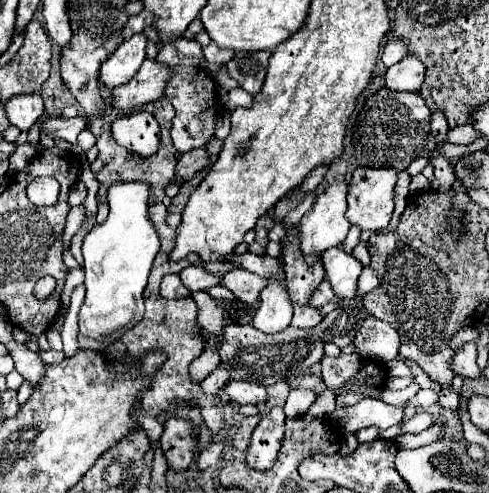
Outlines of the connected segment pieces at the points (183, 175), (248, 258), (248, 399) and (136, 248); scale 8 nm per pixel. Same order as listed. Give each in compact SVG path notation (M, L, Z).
M197 148L193 152L185 152L179 162L177 162L177 168L175 168L175 176L181 178L183 182L187 182L189 178L195 176L195 172L203 170L209 162L209 156L205 156L207 150L205 148Z
M249 251L242 255L230 254L224 259L224 263L235 262L239 268L255 273L262 278L269 278L276 275L282 280L286 279L285 274L280 269L280 262L276 258L268 255L258 256Z
M229 380L223 390L229 396L229 400L237 402L237 404L257 404L257 402L265 402L267 400L265 388L259 386L259 384L253 384L253 382Z
M117 182L109 188L109 218L103 224L97 224L83 242L83 270L87 296L79 310L79 332L101 342L105 348L113 346L129 328L133 328L143 318L143 290L147 286L147 276L153 264L155 254L159 252L159 238L153 228L153 222L147 216L147 198L149 186L145 182Z

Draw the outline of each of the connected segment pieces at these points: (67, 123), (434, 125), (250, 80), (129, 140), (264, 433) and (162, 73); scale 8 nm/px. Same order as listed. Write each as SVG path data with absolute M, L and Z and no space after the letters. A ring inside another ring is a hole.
M75 116L75 118L49 118L45 120L43 124L43 130L51 136L51 138L63 138L67 142L71 142L73 146L73 152L77 156L83 154L83 150L77 146L77 136L81 130L87 130L87 124L85 124L85 116Z
M433 112L433 114L431 114L431 132L433 132L433 136L439 140L439 144L445 142L447 130L449 130L449 128L447 128L445 116L441 116L439 112Z
M235 52L233 60L227 64L231 78L235 78L243 90L249 94L257 94L265 82L267 60L271 52Z
M133 112L113 122L113 138L139 156L151 156L159 148L159 124L149 112Z
M275 406L267 414L261 416L261 422L253 430L249 448L245 452L247 464L255 470L267 470L277 460L277 452L281 448L283 438L283 422L285 412L283 408Z
M145 60L135 78L111 90L111 104L123 112L137 110L139 106L161 98L169 76L169 66L159 64L157 60Z

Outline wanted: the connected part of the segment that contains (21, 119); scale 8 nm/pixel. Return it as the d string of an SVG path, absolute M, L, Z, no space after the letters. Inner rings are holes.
M17 94L5 102L5 116L19 130L29 130L37 118L43 114L43 98L41 94Z

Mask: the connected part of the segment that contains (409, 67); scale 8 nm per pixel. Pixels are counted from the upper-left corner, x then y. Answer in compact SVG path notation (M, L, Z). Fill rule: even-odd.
M405 56L401 62L393 64L387 70L387 88L389 90L407 90L407 92L419 92L425 78L425 66L419 58Z

